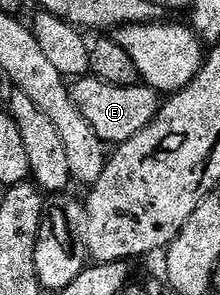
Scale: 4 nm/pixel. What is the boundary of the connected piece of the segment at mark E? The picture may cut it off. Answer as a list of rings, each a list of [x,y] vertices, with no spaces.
[[[89,75],[73,80],[70,88],[78,111],[82,113],[86,123],[94,127],[94,135],[98,135],[100,141],[112,147],[119,147],[123,141],[129,141],[134,135],[141,133],[151,121],[156,120],[162,104],[161,94],[143,83],[114,87]]]

